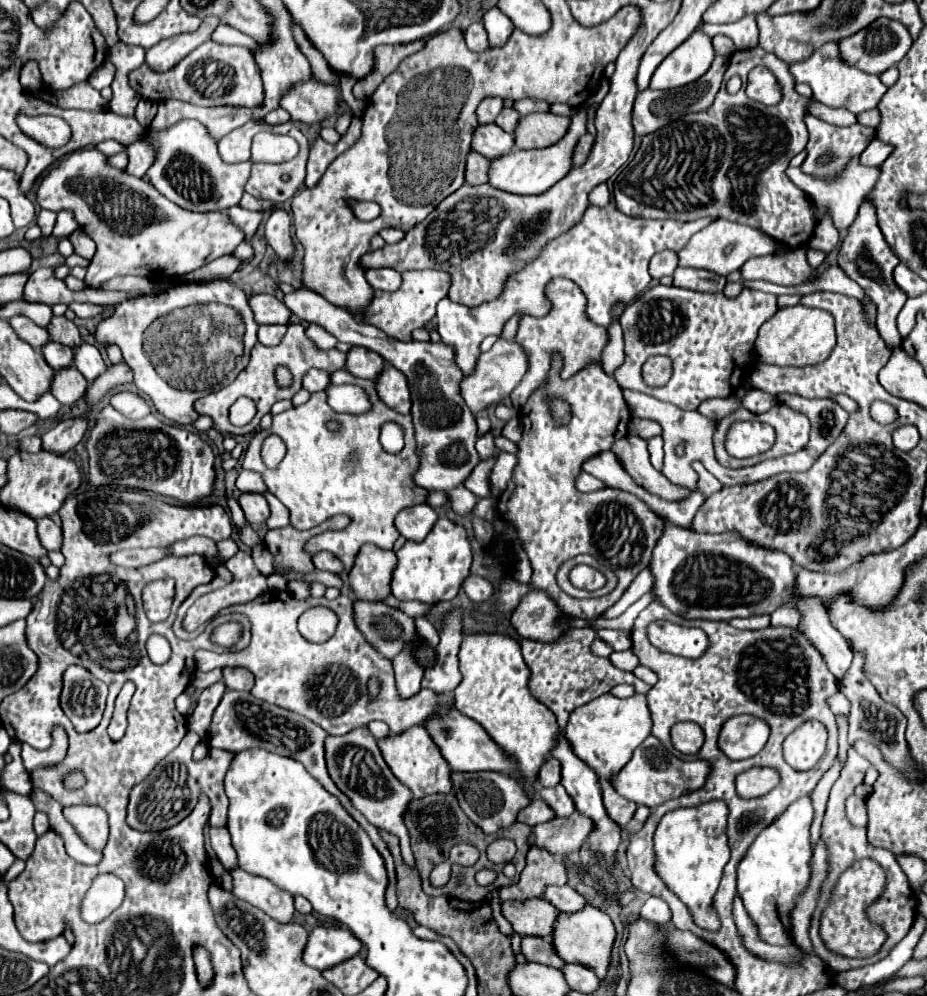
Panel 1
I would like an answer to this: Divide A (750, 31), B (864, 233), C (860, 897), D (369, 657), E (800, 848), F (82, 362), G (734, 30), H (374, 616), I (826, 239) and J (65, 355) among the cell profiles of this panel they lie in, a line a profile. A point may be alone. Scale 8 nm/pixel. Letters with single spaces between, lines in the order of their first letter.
A G
B
C
D
E
F
H
I
J

